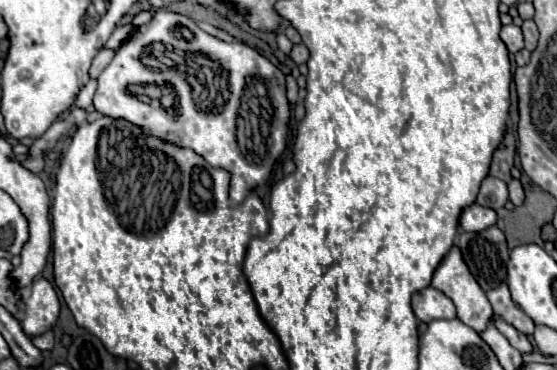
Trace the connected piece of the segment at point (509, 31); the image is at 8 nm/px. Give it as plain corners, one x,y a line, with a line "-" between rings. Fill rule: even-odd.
504,25
502,31
500,31
500,39
504,41
504,45
508,47
510,53
516,53
516,51
520,51
524,47
522,31
516,25

